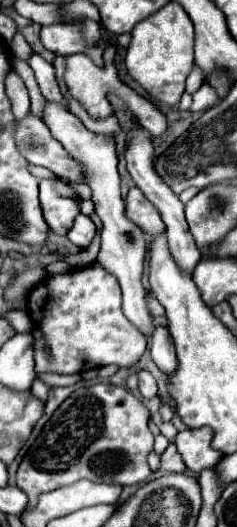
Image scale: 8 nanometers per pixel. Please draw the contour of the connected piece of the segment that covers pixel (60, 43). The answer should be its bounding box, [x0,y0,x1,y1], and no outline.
[41,19,105,63]

